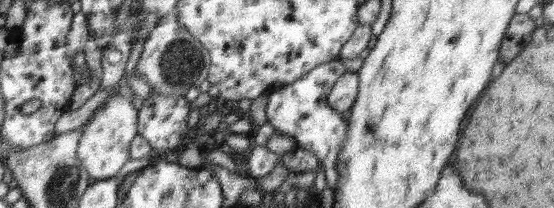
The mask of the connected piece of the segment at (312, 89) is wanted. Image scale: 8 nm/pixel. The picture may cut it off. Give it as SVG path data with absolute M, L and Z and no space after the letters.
M339 59L322 63L297 82L271 92L266 108L267 122L273 125L277 132L293 137L297 140L298 147L315 154L324 168L326 185L333 191L338 178L338 157L341 155L342 141L349 131L349 123L343 119L341 112L335 111L327 101L333 84L347 72L347 67Z

